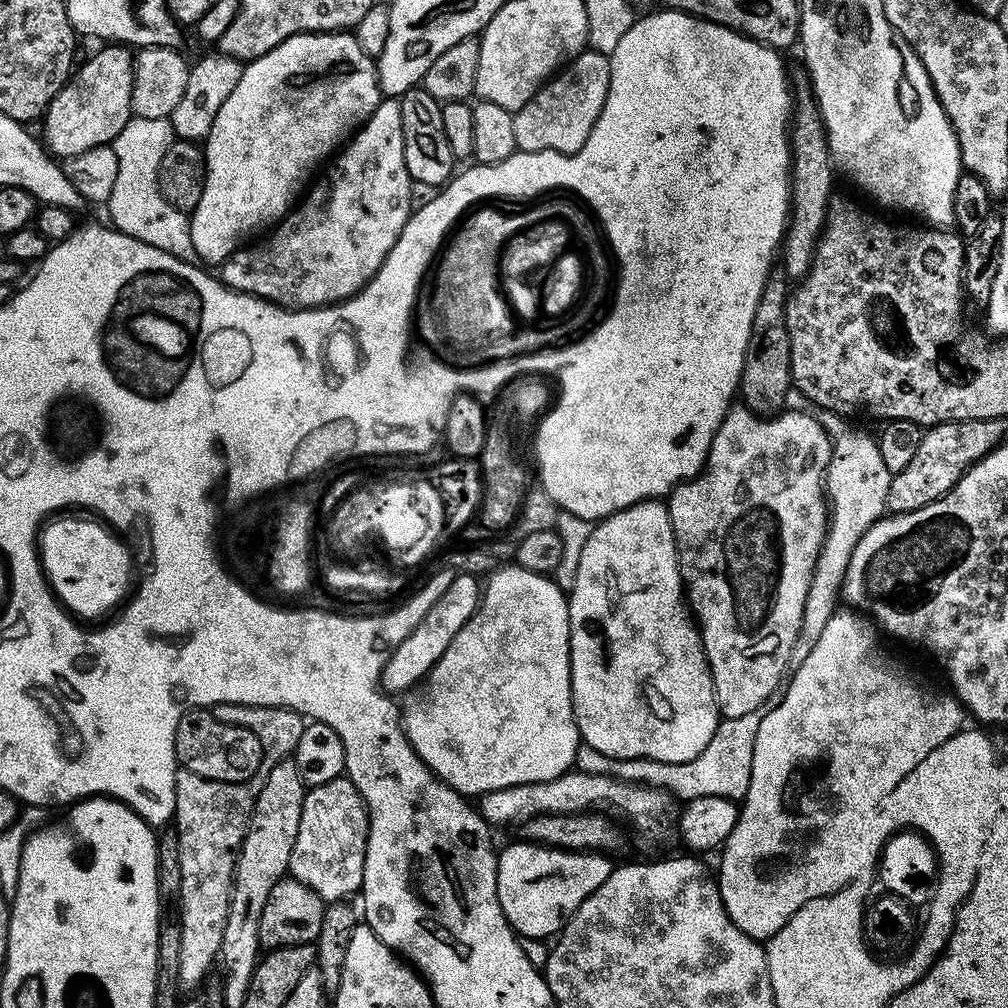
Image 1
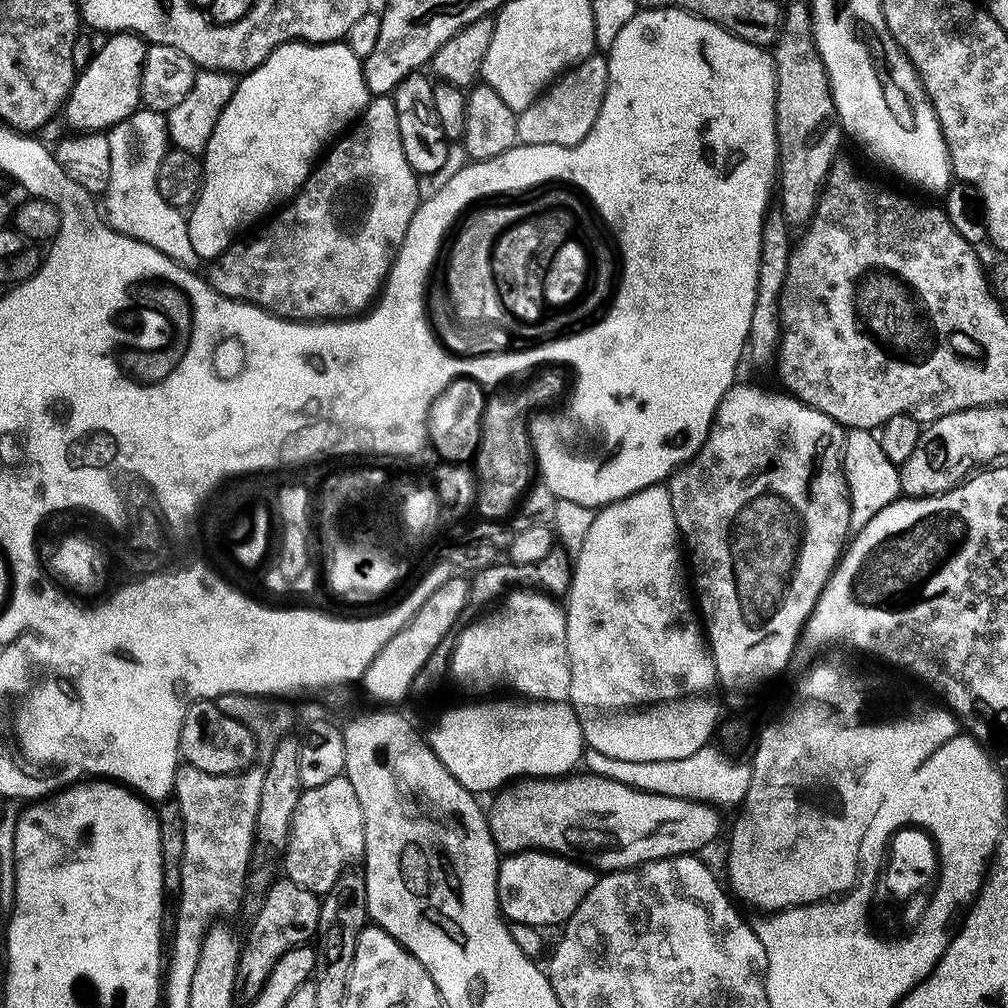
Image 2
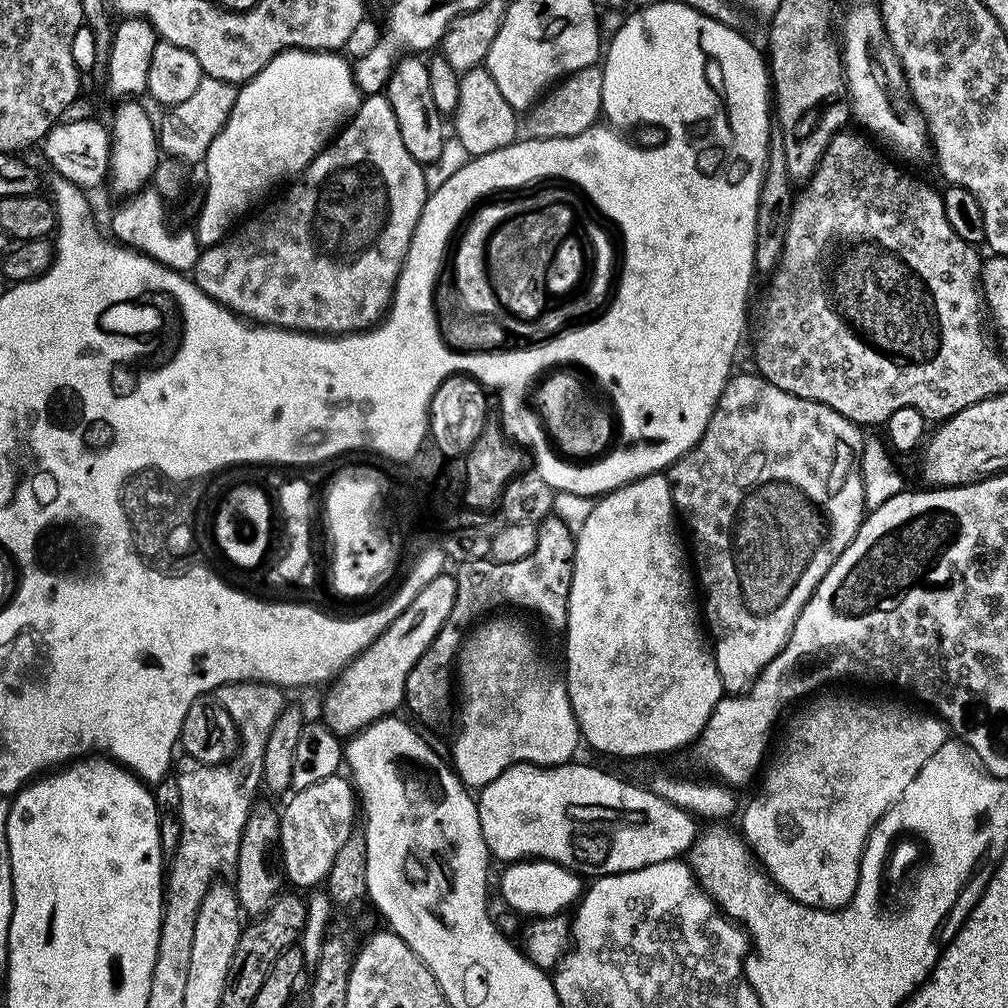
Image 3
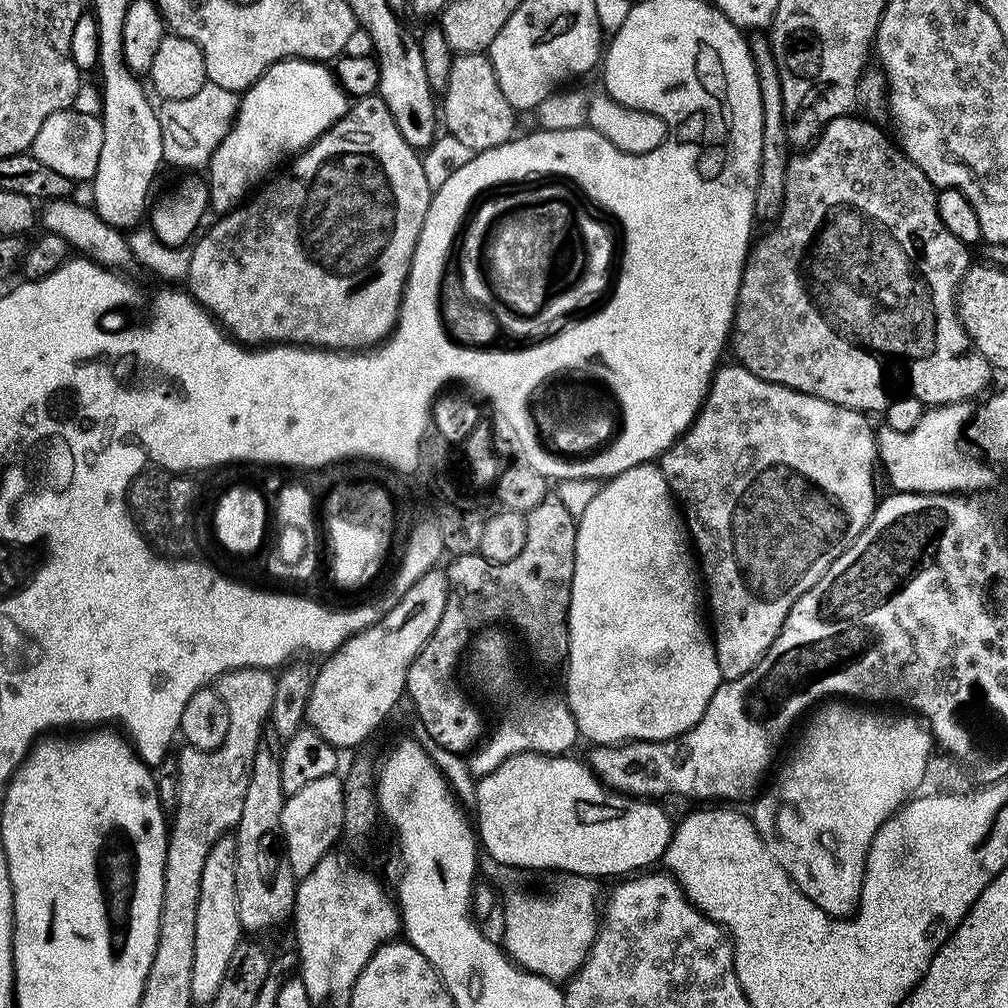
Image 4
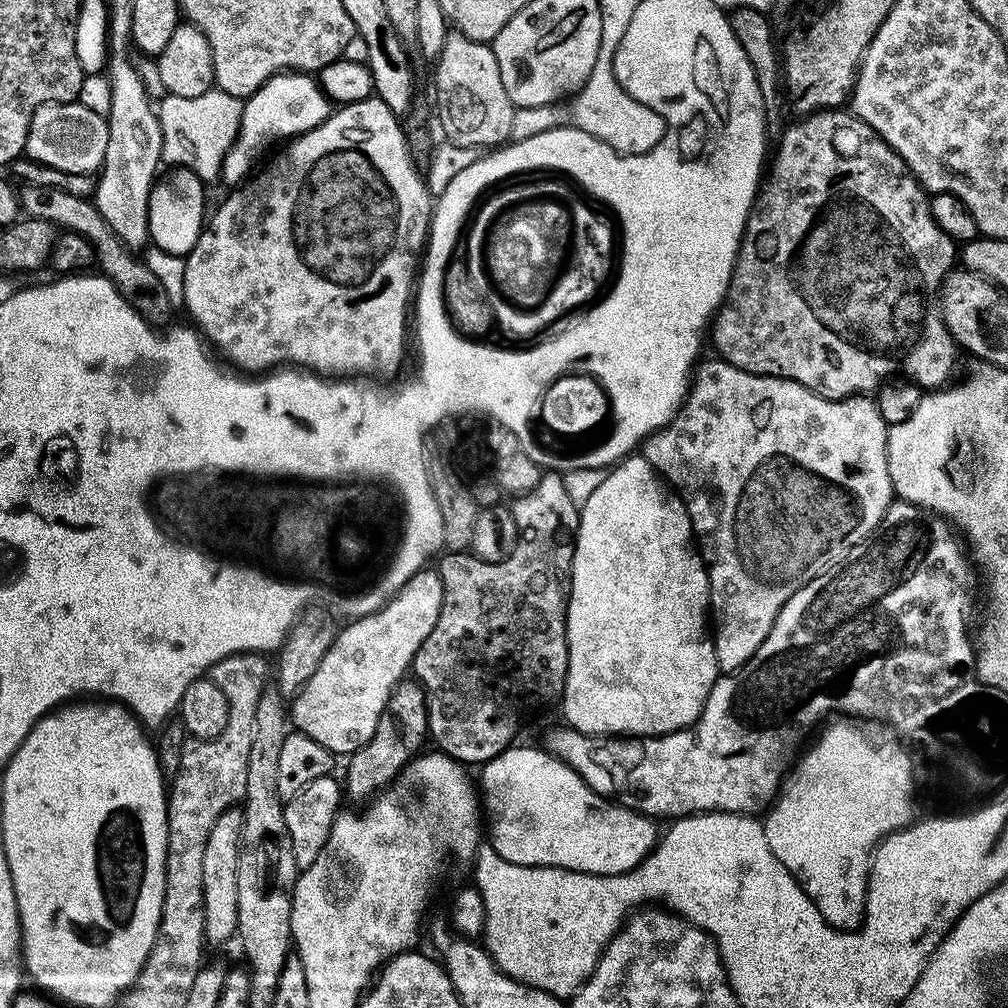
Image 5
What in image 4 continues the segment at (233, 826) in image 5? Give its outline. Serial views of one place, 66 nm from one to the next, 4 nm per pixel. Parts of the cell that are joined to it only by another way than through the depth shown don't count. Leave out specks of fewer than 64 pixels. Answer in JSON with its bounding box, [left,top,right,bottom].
[190,834,242,1006]

